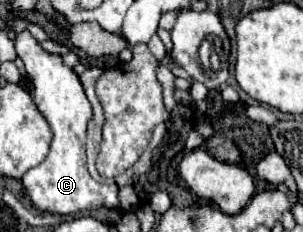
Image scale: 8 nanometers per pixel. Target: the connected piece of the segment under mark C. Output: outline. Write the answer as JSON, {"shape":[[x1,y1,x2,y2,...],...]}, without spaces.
{"shape":[[28,32,16,36,16,52,24,60,26,72,34,84,34,104,46,118,52,130,50,152,46,160,22,176,22,184,32,200,32,206,48,214,74,214,90,208,118,208,118,186,96,182,86,166,86,124,92,118,92,106,84,94,80,78,72,68,62,64,62,58,48,54,38,46,38,40]]}

